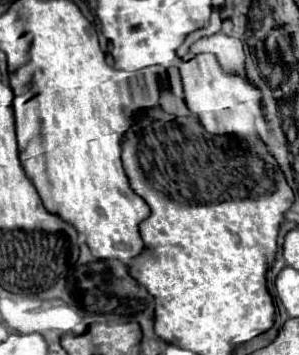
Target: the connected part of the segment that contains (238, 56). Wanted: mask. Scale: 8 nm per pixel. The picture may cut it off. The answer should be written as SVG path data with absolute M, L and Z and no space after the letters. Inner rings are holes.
M216 33L210 37L202 37L196 43L192 43L192 53L214 53L224 65L226 73L244 73L244 49L242 41L224 33Z

